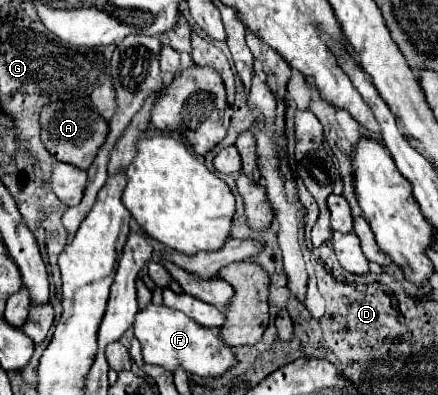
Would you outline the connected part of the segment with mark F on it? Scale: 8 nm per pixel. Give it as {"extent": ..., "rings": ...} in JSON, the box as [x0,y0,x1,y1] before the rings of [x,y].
{"extent":[135,305,235,377],"rings":[[[149,305],[147,309],[135,315],[135,337],[141,341],[143,359],[151,365],[161,365],[167,371],[177,371],[177,367],[185,369],[187,373],[199,377],[221,377],[225,371],[235,367],[235,355],[231,347],[221,339],[221,333],[209,327],[199,325],[191,317],[181,311],[169,309],[165,305]]]}

